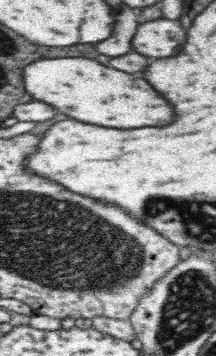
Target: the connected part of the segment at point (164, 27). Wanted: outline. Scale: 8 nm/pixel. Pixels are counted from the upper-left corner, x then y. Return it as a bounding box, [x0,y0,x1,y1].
[133,19,187,59]

